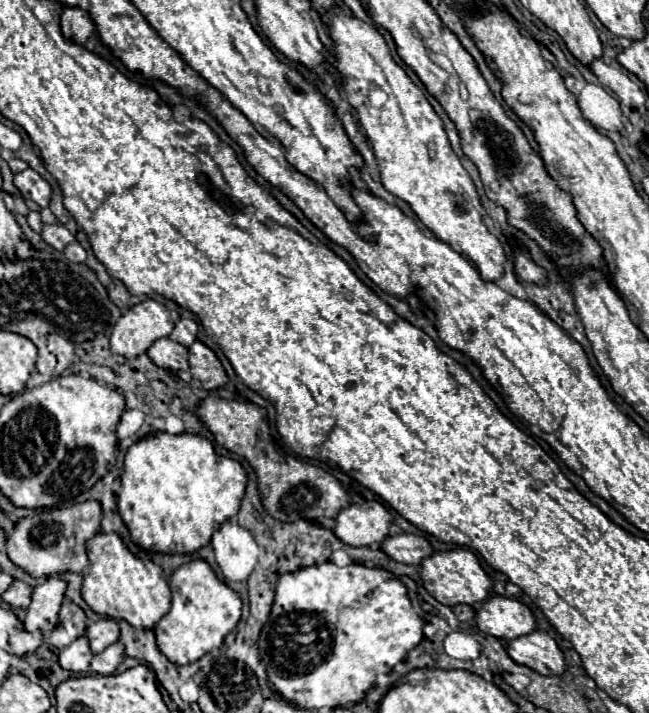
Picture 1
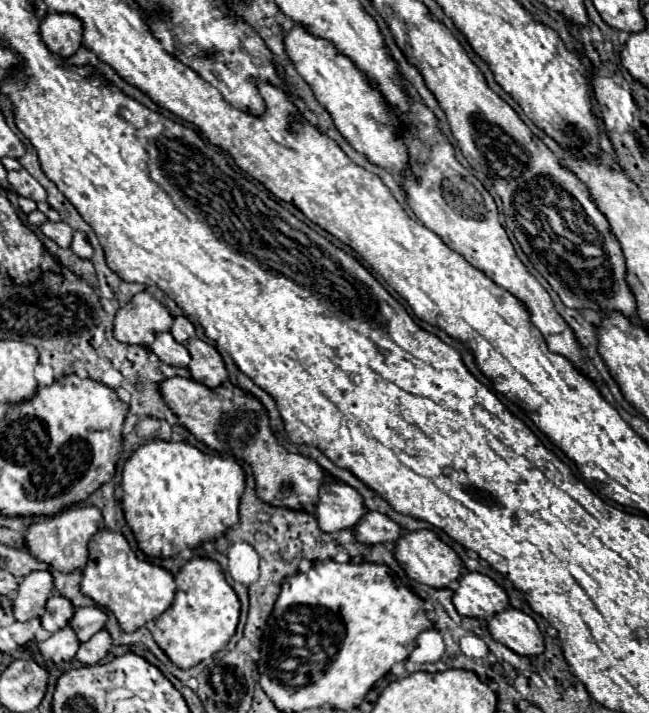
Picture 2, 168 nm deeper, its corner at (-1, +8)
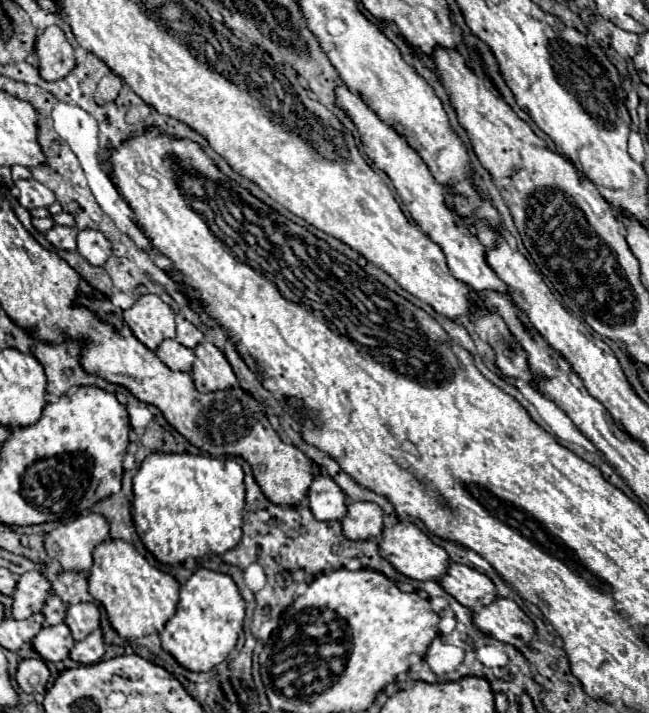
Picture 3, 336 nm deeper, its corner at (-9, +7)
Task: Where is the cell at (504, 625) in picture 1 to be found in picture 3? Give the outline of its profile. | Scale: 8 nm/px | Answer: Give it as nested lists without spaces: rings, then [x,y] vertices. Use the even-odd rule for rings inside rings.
[[[450,563],[450,569],[446,577],[440,579],[440,585],[470,611],[478,611],[498,597],[496,585],[484,573],[460,563]]]

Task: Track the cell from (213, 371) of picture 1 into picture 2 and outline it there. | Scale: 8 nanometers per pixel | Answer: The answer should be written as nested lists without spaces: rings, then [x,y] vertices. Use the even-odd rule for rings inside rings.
[[[194,336],[188,340],[186,348],[192,356],[188,370],[196,382],[204,384],[206,388],[216,388],[228,378],[226,366],[214,346],[210,346],[208,342],[202,342]]]

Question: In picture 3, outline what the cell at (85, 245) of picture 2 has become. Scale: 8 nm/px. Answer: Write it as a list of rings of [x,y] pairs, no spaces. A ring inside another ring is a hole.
[[[84,229],[78,231],[78,253],[90,263],[90,265],[104,265],[110,255],[110,243],[104,239],[100,231]]]

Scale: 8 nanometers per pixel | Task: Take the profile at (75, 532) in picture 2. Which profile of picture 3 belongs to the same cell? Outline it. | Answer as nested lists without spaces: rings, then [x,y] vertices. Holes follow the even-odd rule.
[[[98,513],[80,515],[44,535],[44,549],[66,571],[88,571],[92,567],[92,551],[108,539],[110,527],[106,517]]]

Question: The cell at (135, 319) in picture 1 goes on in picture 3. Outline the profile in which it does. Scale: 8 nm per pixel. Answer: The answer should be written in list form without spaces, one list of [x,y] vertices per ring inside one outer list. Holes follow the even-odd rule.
[[[142,295],[124,311],[124,321],[134,337],[152,351],[156,351],[164,339],[176,335],[174,313],[158,295]]]

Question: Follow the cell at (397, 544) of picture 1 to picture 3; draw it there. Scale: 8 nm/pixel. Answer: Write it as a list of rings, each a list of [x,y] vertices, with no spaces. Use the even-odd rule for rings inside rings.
[[[348,503],[348,515],[342,519],[342,529],[348,539],[366,541],[380,537],[384,529],[384,511],[376,503]]]

